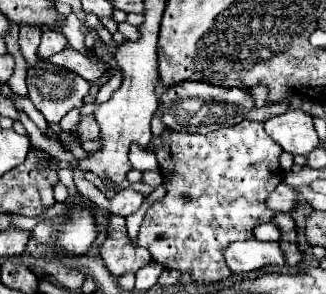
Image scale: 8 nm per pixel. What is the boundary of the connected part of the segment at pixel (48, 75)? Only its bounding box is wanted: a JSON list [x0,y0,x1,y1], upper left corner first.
[26,61,90,123]

